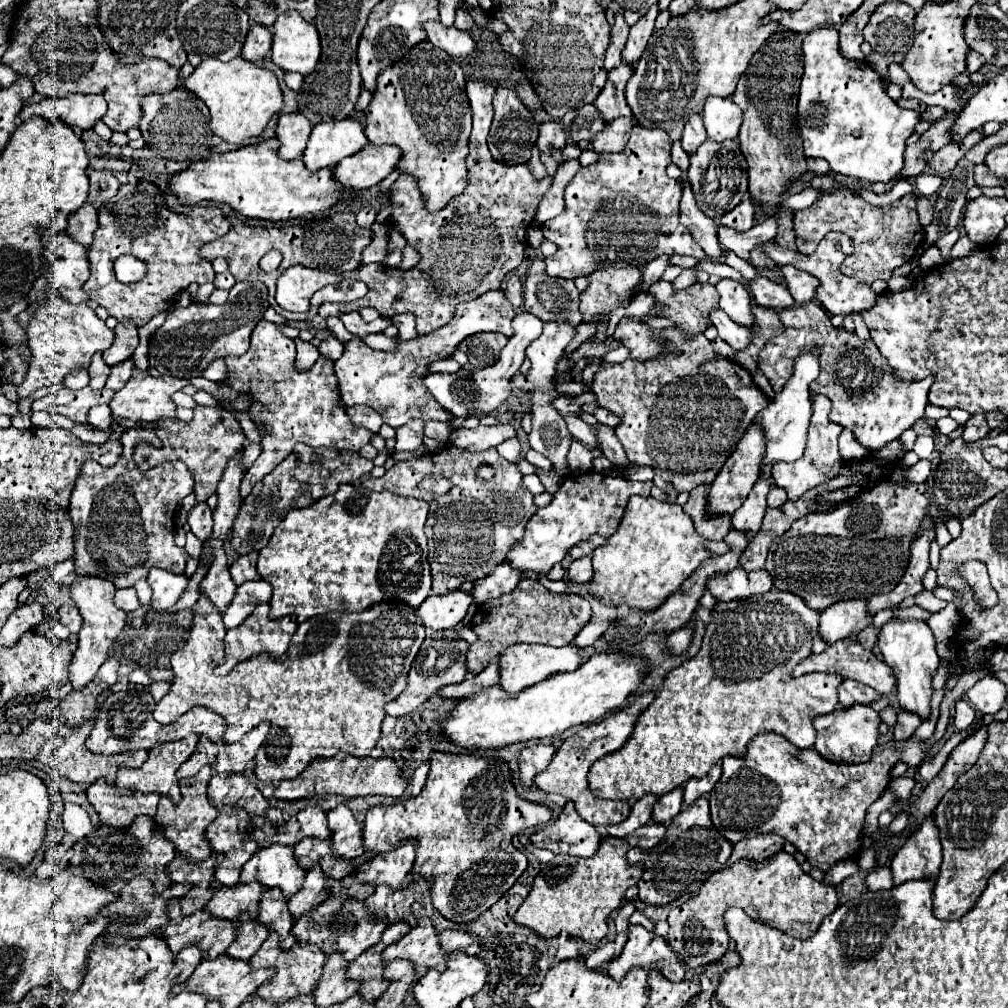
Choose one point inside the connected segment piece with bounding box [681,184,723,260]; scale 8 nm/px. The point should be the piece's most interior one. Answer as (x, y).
(704, 230)

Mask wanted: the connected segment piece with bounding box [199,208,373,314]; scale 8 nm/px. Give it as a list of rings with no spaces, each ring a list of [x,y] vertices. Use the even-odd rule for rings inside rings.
[[[351,208],[335,210],[327,214],[327,220],[331,220],[329,226],[315,226],[309,234],[303,230],[303,226],[283,226],[283,228],[265,228],[265,226],[247,226],[247,224],[235,224],[231,230],[221,236],[219,240],[205,244],[199,250],[199,256],[203,260],[215,260],[215,258],[225,258],[229,264],[229,272],[235,276],[237,282],[263,282],[269,290],[269,304],[279,312],[285,314],[285,310],[279,308],[275,302],[275,284],[277,278],[295,264],[303,264],[307,268],[323,268],[325,264],[331,264],[331,272],[347,272],[355,270],[361,264],[361,254],[363,250],[371,244],[373,240],[373,230],[371,228],[361,228],[355,220],[355,212]],[[269,250],[279,250],[283,254],[283,262],[275,272],[263,272],[259,268],[259,260],[265,252]]]

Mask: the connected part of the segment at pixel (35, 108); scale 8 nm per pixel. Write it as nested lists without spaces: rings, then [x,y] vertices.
[[[69,94],[65,98],[45,98],[39,104],[25,106],[19,112],[19,124],[27,118],[41,116],[55,124],[67,124],[79,130],[91,130],[97,120],[101,120],[107,112],[107,102],[103,96],[85,96],[85,94]]]

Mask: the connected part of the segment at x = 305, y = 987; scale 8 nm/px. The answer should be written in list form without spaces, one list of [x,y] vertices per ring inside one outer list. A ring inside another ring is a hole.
[[[271,932],[265,940],[265,944],[261,944],[259,952],[249,960],[251,968],[259,970],[259,968],[277,968],[275,976],[269,982],[263,982],[253,996],[259,996],[261,1000],[275,1000],[277,1004],[283,1004],[287,1000],[293,1000],[301,994],[311,994],[321,978],[323,972],[323,964],[325,964],[325,954],[313,946],[313,944],[295,944],[291,950],[283,952],[279,950],[279,940],[275,936],[275,932]]]

